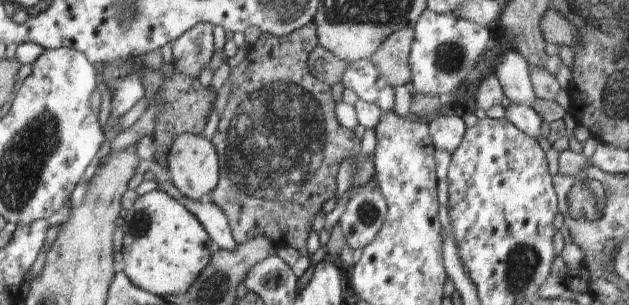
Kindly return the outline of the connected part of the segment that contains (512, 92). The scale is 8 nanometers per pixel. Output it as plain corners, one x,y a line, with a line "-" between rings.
515,49
504,52
493,75
498,78
504,96
510,103
532,108
534,100
538,100
533,89
528,62

